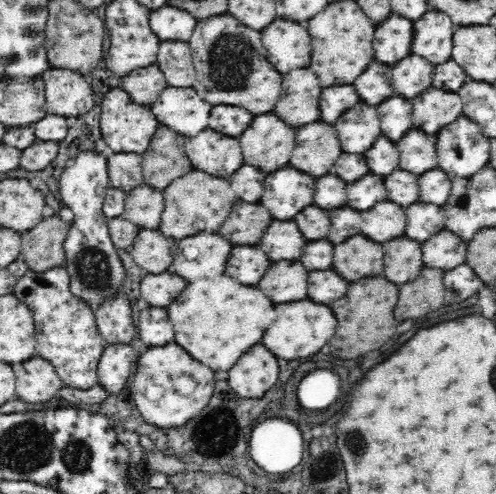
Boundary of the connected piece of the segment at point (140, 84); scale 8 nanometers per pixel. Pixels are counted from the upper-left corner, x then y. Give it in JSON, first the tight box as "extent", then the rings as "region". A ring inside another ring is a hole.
{"extent":[120,64,168,106],"region":[[[156,64],[138,68],[121,79],[120,87],[129,94],[129,97],[136,104],[147,106],[158,100],[161,90],[168,86],[163,72]]]}

